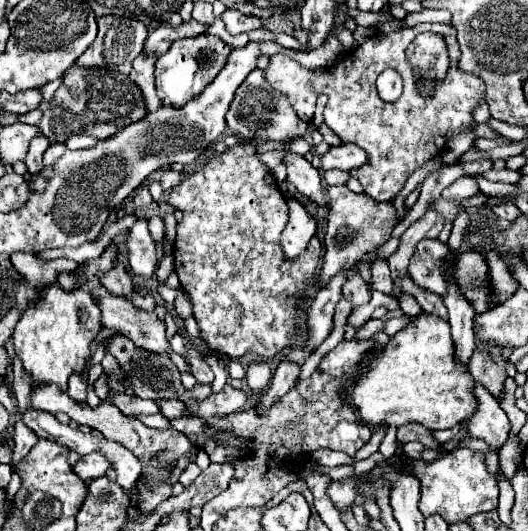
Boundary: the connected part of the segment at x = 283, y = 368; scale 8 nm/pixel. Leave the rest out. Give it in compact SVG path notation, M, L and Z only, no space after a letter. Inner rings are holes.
M282 359L270 381L268 393L258 397L256 403L272 403L272 399L280 399L280 395L286 395L298 383L298 377L300 377L300 365L288 359Z

